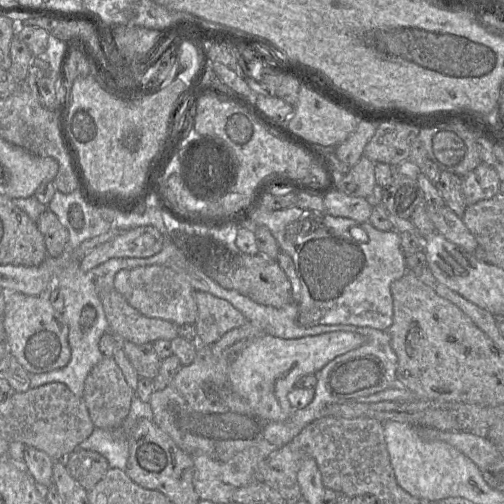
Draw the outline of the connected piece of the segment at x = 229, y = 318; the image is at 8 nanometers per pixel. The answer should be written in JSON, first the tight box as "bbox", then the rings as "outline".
{"bbox":[194,291,247,346],"outline":[[[194,291],[194,299],[197,305],[195,327],[198,345],[211,346],[225,333],[247,322],[228,301],[208,292]]]}

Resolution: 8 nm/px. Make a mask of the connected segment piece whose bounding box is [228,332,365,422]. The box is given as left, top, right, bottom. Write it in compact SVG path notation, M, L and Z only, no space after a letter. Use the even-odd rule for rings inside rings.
M331 332L298 339L281 339L265 334L232 358L228 379L232 391L258 415L270 422L283 422L293 412L288 394L295 388L298 378L315 374L335 357L360 347L364 342L364 336L351 332Z

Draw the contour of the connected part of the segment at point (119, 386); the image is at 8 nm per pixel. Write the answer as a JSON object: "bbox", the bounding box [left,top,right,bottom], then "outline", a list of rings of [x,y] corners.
{"bbox":[82,357,135,429],"outline":[[[103,357],[89,372],[84,382],[82,399],[95,427],[114,429],[128,416],[135,392],[126,382],[124,375],[113,357]]]}

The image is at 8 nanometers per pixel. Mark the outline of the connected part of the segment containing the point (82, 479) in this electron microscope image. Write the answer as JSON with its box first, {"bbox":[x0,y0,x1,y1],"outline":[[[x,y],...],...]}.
{"bbox":[64,450,110,491],"outline":[[[74,450],[64,459],[64,465],[86,491],[93,489],[110,468],[104,456],[89,450]]]}

